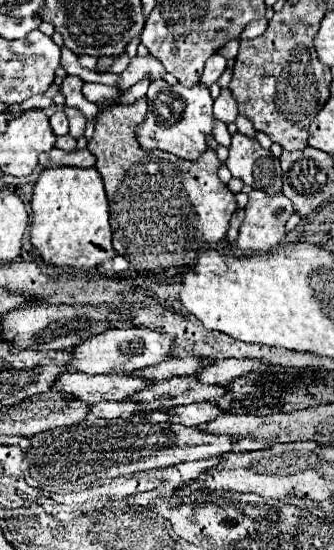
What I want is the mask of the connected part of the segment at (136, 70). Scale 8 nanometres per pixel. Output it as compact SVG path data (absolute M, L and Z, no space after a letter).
M137 55L131 59L129 67L121 73L121 81L117 83L117 87L125 91L131 85L135 85L137 81L141 81L143 77L149 77L153 81L153 79L161 79L163 75L165 75L165 69L159 59L153 59L151 55L145 55L145 57Z

